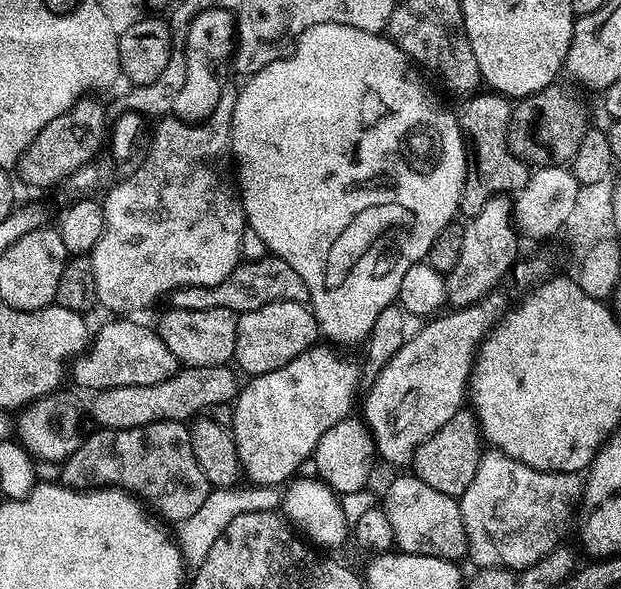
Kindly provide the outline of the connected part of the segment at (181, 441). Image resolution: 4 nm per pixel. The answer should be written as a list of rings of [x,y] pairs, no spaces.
[[[156,422],[134,430],[97,428],[94,431],[94,434],[90,438],[88,435],[82,441],[81,447],[70,458],[65,459],[60,467],[60,481],[70,490],[116,488],[140,500],[150,511],[157,510],[158,519],[166,518],[174,524],[185,522],[191,516],[195,516],[199,508],[203,508],[203,500],[207,500],[211,487],[203,468],[199,468],[199,460],[195,460],[195,452],[191,452],[191,436],[189,426],[185,422]]]

